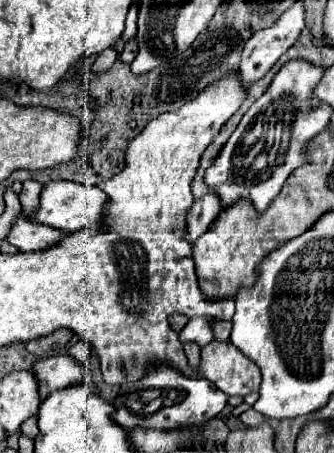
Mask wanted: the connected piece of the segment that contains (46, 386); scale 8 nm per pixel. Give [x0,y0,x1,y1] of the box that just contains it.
[33,356,87,400]

